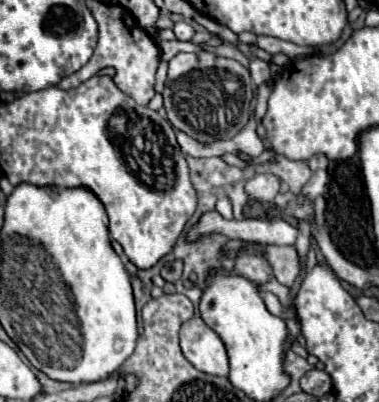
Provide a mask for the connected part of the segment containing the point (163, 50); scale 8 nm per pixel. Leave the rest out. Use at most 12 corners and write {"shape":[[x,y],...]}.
{"shape":[[177,39],[158,44],[161,58],[169,62],[177,52],[199,52],[192,41]]}

